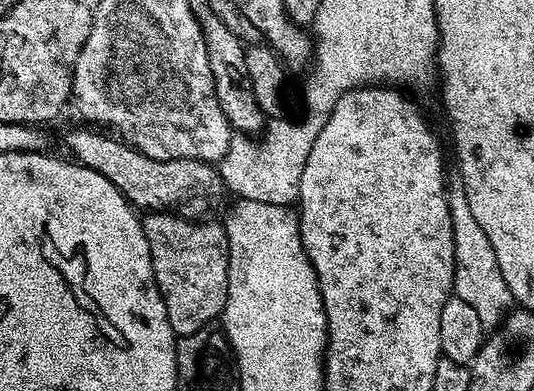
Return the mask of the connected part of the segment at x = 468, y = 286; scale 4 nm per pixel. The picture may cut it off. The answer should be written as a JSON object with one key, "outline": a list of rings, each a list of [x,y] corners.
{"outline":[[[453,176],[448,179],[447,197],[455,240],[453,294],[467,300],[467,304],[475,308],[475,313],[485,325],[486,331],[492,332],[501,325],[501,319],[509,313],[513,297],[507,288],[507,280],[503,280],[503,272],[499,272],[499,260],[495,260],[495,248],[491,248],[487,232],[483,232],[482,226],[475,221],[475,216],[471,213],[471,204],[467,204],[467,192],[460,177]]]}

